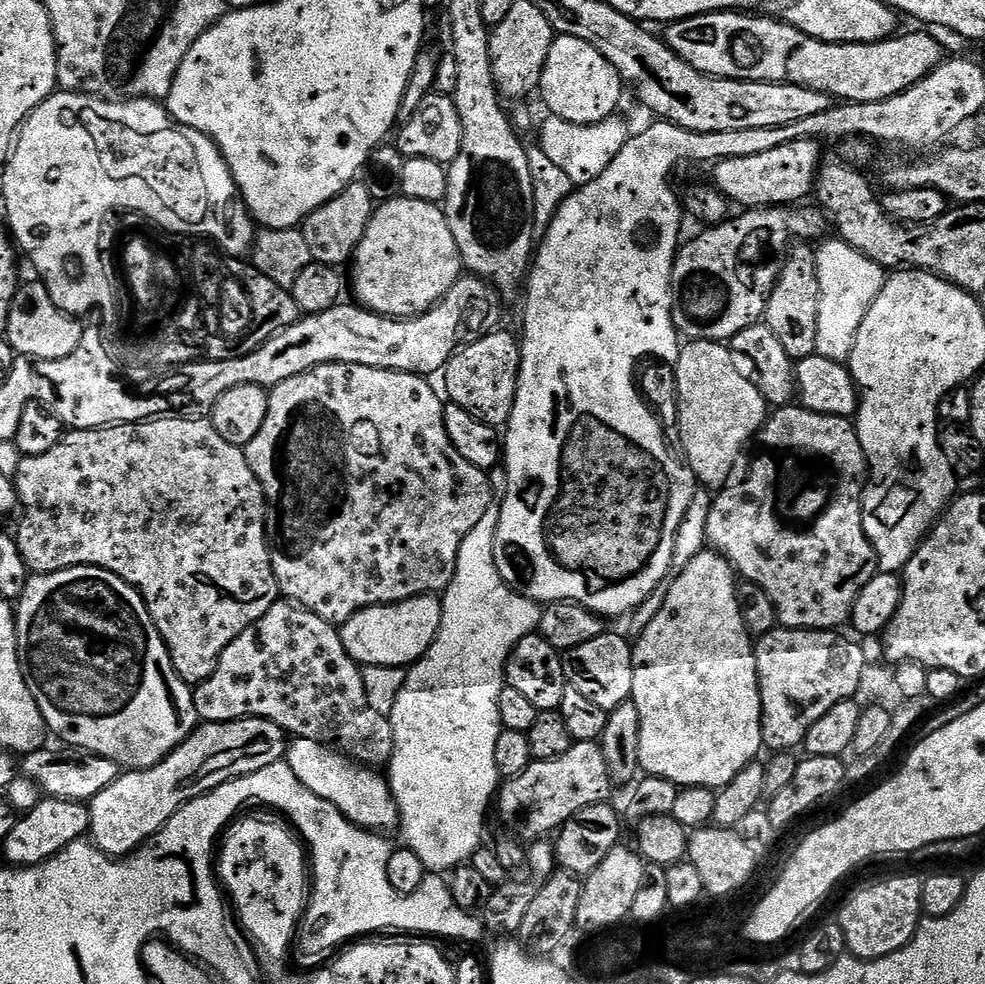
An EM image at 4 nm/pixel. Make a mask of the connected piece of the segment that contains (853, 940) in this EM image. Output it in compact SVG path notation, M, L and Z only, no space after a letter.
M892 876L860 888L840 908L838 923L847 951L859 960L878 960L907 946L922 919L922 883L912 876Z

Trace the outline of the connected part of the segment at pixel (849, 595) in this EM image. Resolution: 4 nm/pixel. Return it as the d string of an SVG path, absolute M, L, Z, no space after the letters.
M780 406L765 421L763 428L758 433L758 440L759 443L768 444L768 449L753 462L748 477L741 484L733 483L731 486L725 487L719 493L721 496L717 495L712 501L706 522L708 544L721 556L727 558L729 564L747 583L762 586L762 590L766 590L766 594L770 594L776 607L776 619L783 627L812 628L815 632L839 629L841 627L839 624L847 625L849 623L852 607L862 586L866 586L866 582L870 582L870 578L874 578L878 571L876 552L872 549L872 544L868 541L868 535L864 529L862 481L866 476L866 461L862 442L856 433L855 423L846 416L820 414L803 406Z

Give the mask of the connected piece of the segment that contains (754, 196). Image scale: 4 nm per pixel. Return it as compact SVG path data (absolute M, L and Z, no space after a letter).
M793 138L789 144L771 148L762 154L721 159L712 172L716 179L713 180L714 187L733 205L744 204L740 206L745 209L799 205L807 201L804 200L807 196L813 195L822 168L819 146L815 139Z

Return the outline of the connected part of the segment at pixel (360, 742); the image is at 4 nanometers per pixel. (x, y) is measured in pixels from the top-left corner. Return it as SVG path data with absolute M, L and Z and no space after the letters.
M291 602L270 606L258 622L242 630L242 634L222 650L214 674L195 685L192 697L197 717L210 724L231 720L269 720L283 728L289 737L310 738L310 742L325 744L373 770L392 762L392 721L387 716L380 716L378 710L370 706L361 665L346 654L337 625Z

